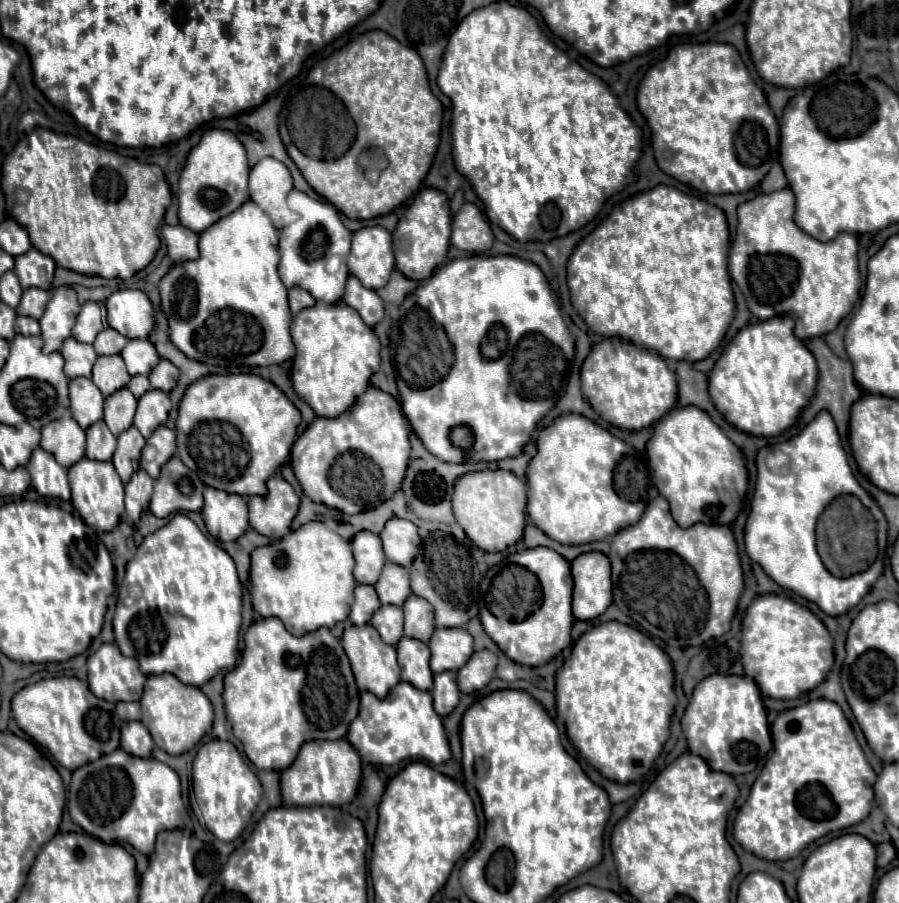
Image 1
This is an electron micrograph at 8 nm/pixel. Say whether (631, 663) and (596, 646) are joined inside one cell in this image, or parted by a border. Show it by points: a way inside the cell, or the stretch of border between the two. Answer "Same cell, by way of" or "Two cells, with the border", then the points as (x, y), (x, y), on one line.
Same cell, by way of (628, 656)

